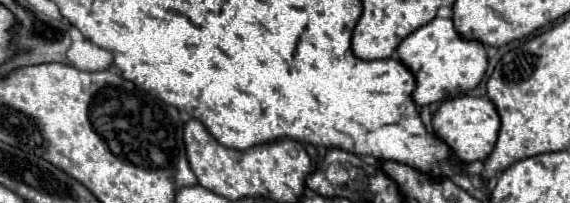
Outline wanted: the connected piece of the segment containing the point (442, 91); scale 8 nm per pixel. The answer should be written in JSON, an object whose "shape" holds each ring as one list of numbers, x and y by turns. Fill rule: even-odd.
{"shape":[[435,17,431,23,407,35,397,47,397,59,415,75,417,87,413,91,413,101,419,107,475,89,487,69,485,47,477,41,463,41,455,31,453,21,441,17]]}

